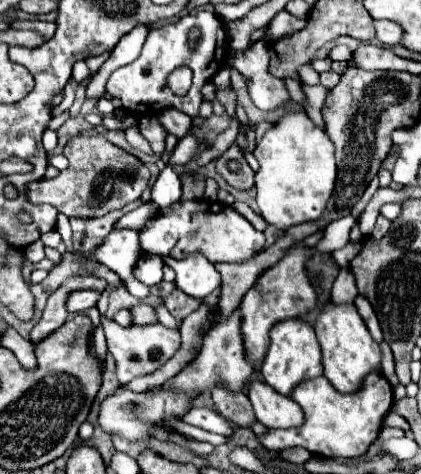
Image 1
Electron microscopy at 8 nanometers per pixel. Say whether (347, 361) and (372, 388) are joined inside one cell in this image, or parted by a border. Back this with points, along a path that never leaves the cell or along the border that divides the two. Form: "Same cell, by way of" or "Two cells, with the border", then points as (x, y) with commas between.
Two cells, with the border (324, 376), (339, 393), (348, 395), (359, 391), (365, 379), (373, 371), (380, 370)

